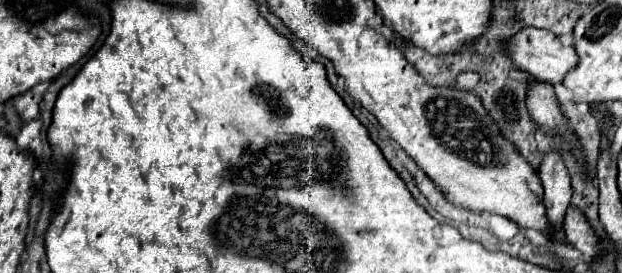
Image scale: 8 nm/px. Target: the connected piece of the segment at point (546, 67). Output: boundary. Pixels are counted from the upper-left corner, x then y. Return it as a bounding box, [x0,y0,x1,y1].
[503,28,577,84]

